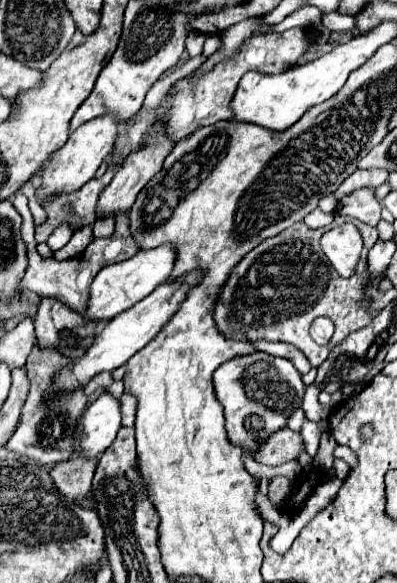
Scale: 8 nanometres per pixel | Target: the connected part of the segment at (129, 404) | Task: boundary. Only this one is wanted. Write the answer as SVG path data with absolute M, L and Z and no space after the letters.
M125 393L121 397L121 403L123 403L123 425L125 427L133 427L133 423L135 423L135 411L137 411L137 397Z

